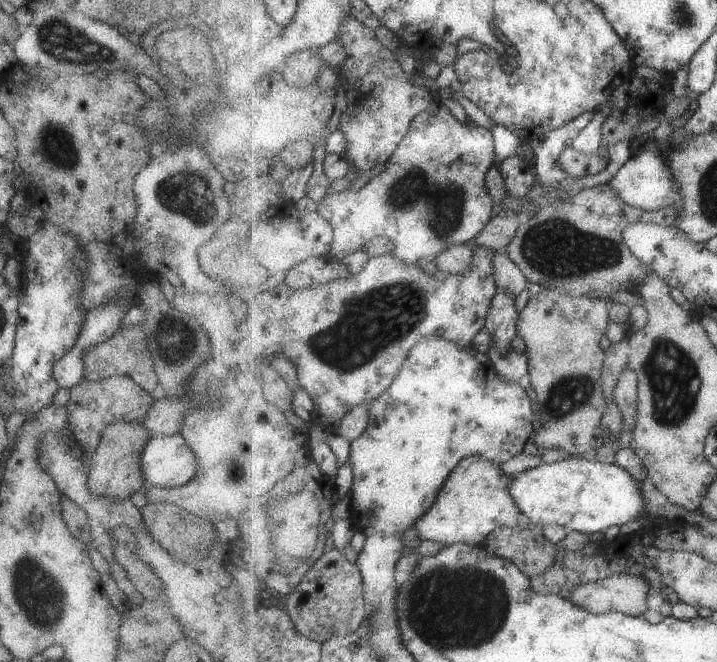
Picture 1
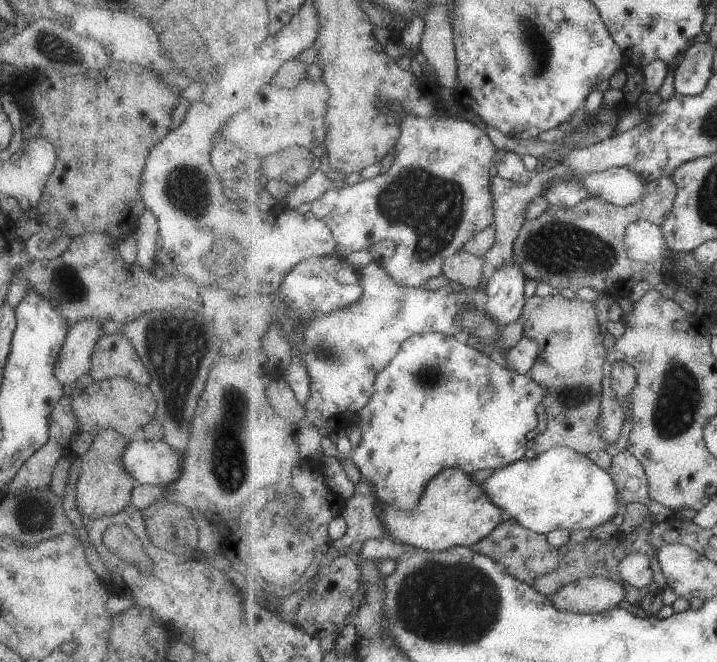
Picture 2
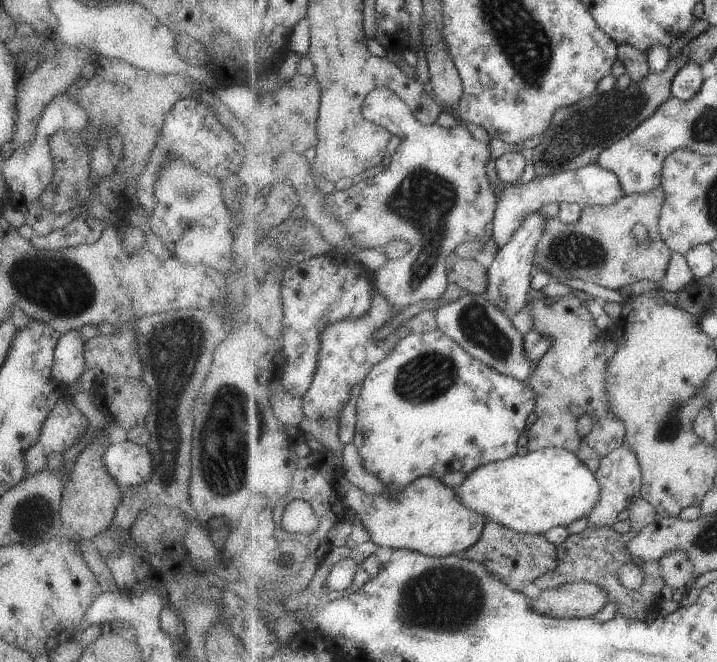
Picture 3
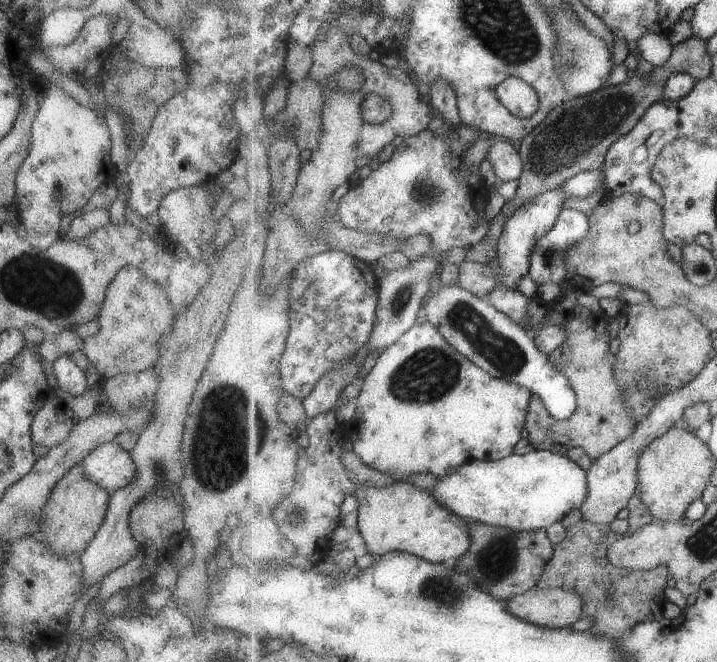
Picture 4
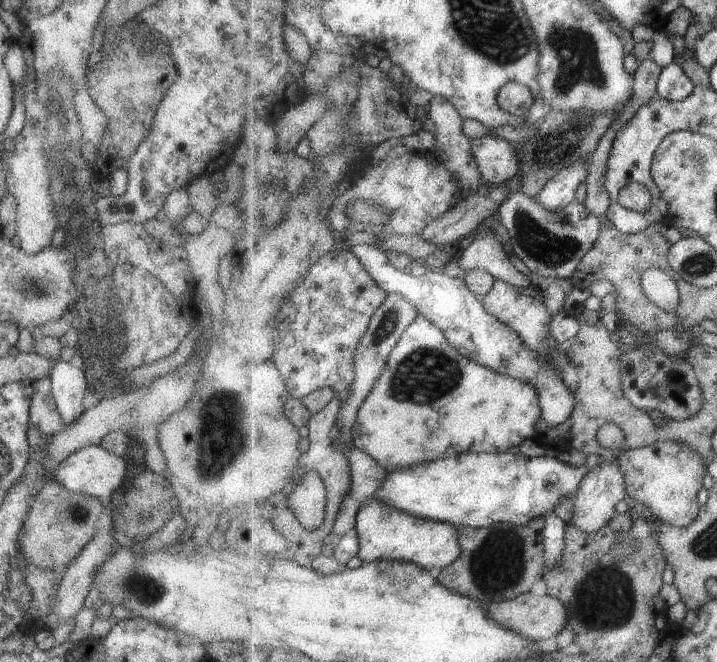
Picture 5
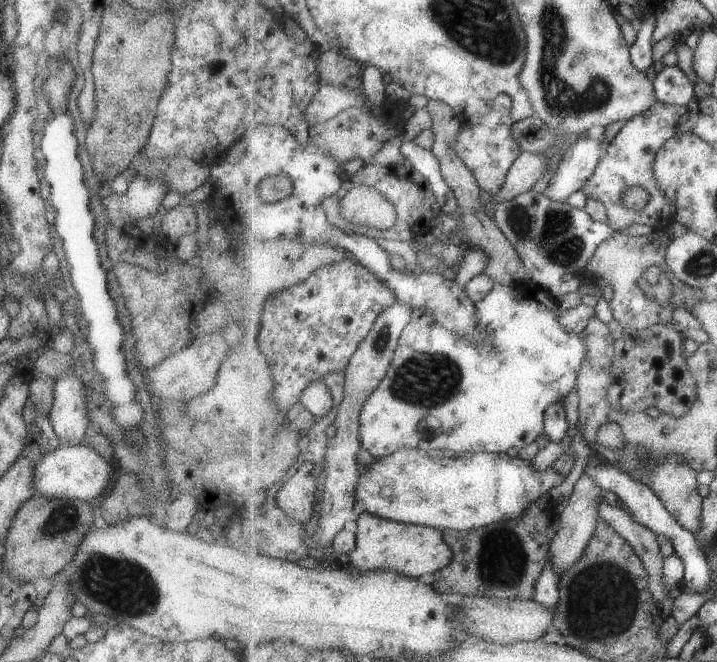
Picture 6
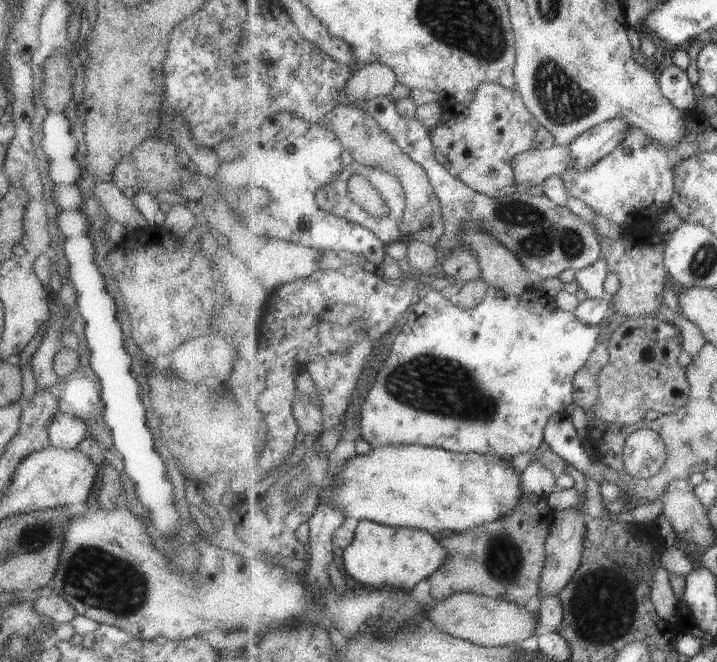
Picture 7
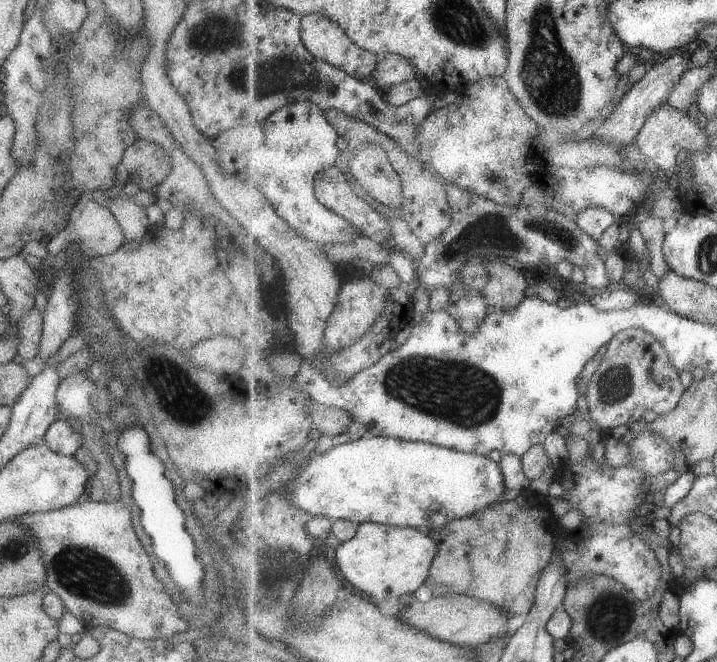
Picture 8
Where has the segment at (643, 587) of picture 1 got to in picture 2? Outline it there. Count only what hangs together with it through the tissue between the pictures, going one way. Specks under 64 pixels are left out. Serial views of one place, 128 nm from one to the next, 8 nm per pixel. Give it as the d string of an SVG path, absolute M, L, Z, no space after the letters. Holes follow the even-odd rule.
M585 577L564 585L549 600L565 612L600 614L625 601L625 586L603 577Z

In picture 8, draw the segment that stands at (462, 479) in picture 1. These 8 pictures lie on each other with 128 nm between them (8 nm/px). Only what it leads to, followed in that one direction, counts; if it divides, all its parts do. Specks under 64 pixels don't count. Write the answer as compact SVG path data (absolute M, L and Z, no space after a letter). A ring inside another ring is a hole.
M361 523L355 538L337 546L333 552L333 562L357 594L372 596L378 601L414 593L425 584L438 550L438 544L427 531Z

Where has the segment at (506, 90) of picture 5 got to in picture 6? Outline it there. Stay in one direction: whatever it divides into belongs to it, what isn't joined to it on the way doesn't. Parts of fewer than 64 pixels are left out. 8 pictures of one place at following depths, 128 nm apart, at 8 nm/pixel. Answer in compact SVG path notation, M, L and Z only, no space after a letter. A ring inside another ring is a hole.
M510 94L499 95L494 100L490 114L485 115L482 119L473 120L470 127L463 127L454 144L456 153L477 177L482 190L487 191L492 196L502 189L515 160L522 155L521 146L511 136L511 128L513 128L514 123L511 114L513 107L514 100Z

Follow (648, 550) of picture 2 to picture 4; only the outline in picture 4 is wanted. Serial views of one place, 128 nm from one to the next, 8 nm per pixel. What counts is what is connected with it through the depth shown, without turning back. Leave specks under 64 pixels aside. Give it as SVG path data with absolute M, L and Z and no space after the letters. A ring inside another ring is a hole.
M636 495L625 506L628 511L629 532L617 534L609 523L594 523L581 520L567 528L563 542L554 545L554 558L547 563L546 571L538 585L541 588L564 588L584 596L586 606L583 618L591 618L594 624L589 629L594 635L617 637L631 632L637 623L653 621L659 617L667 600L668 566L661 565L649 570L626 569L615 566L608 559L608 550L623 536L630 536L639 527L653 521L654 514Z

